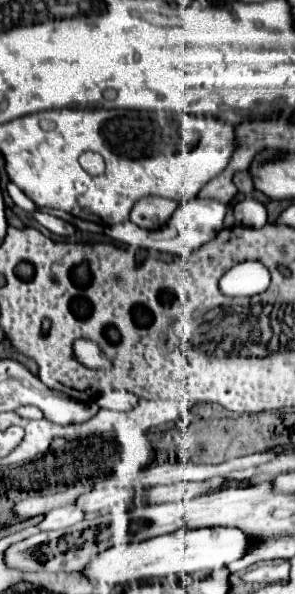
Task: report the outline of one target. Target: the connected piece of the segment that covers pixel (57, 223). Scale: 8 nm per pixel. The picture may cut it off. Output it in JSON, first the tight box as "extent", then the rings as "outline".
{"extent":[34,213,76,237],"outline":[[[34,213],[36,221],[46,227],[50,233],[58,235],[58,237],[72,237],[76,233],[76,227],[72,227],[70,223],[54,217],[54,215],[46,215],[46,213]]]}

